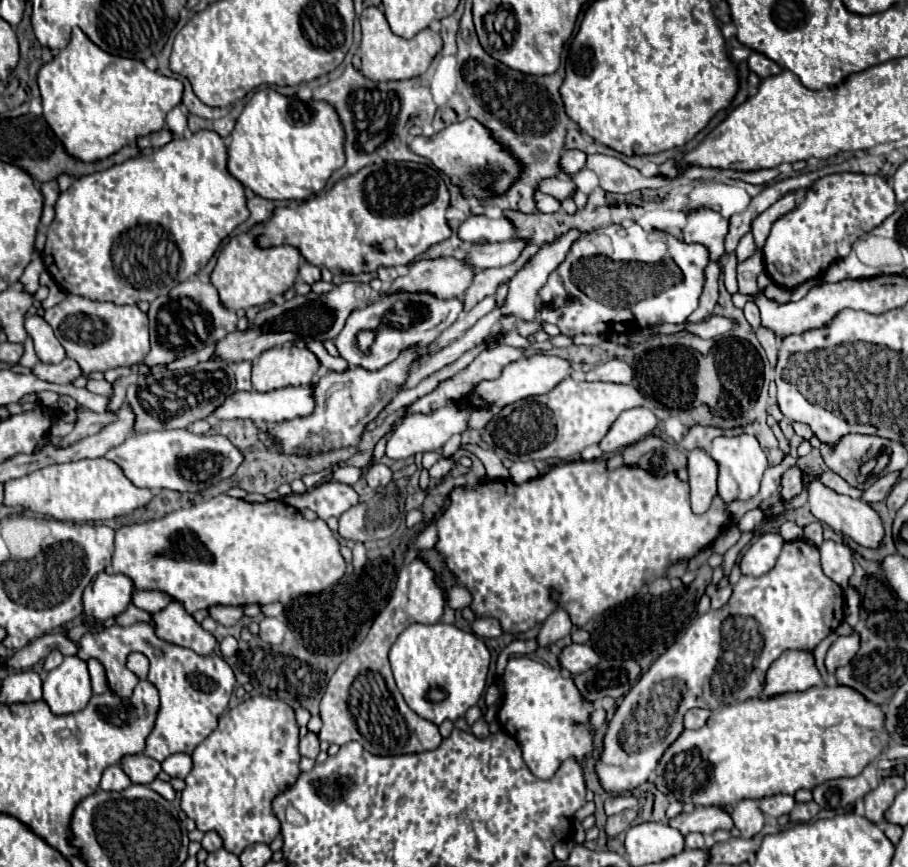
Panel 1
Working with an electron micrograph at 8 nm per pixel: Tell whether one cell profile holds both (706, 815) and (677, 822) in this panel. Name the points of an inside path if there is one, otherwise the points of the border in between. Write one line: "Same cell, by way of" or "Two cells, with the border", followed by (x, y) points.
Same cell, by way of (691, 819)

